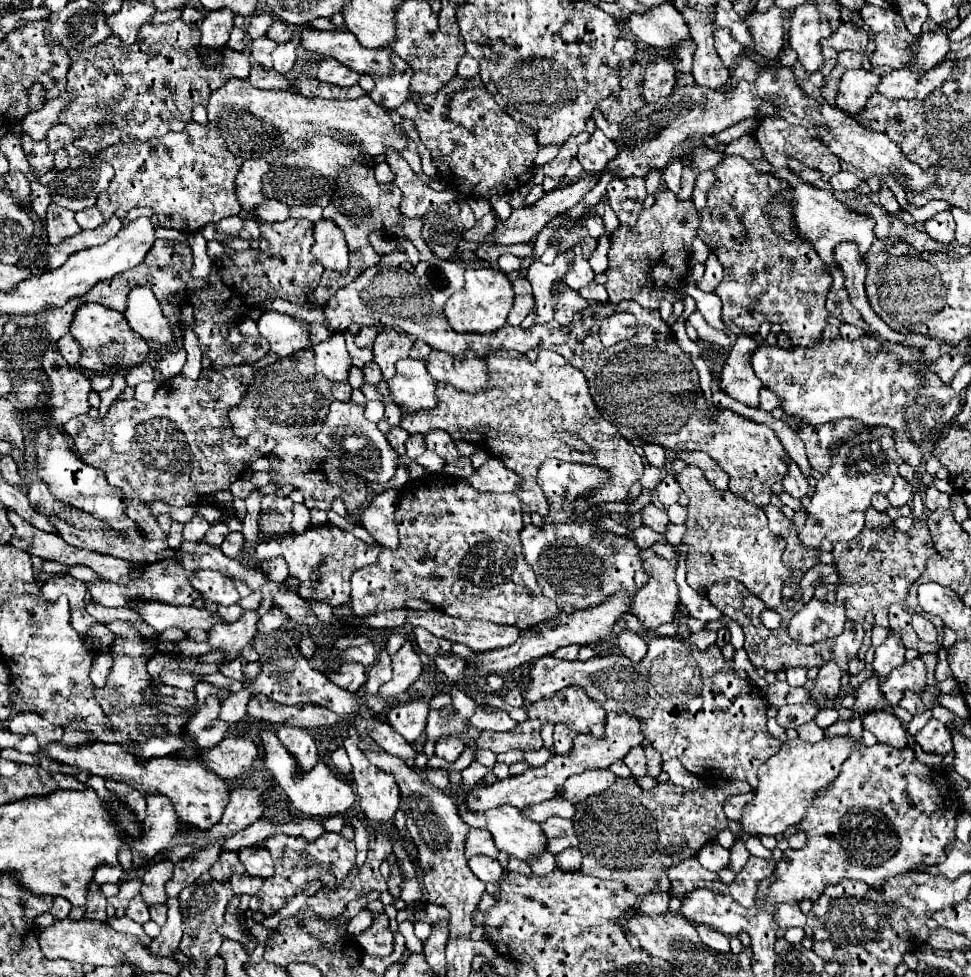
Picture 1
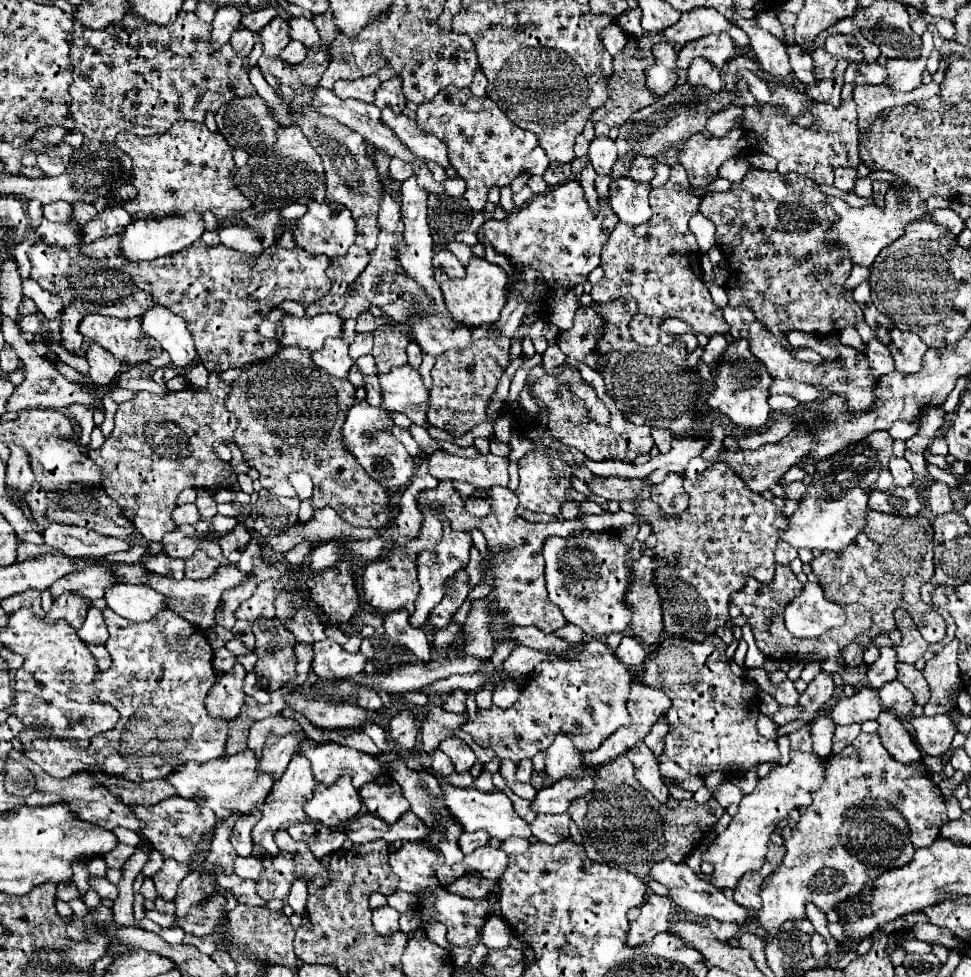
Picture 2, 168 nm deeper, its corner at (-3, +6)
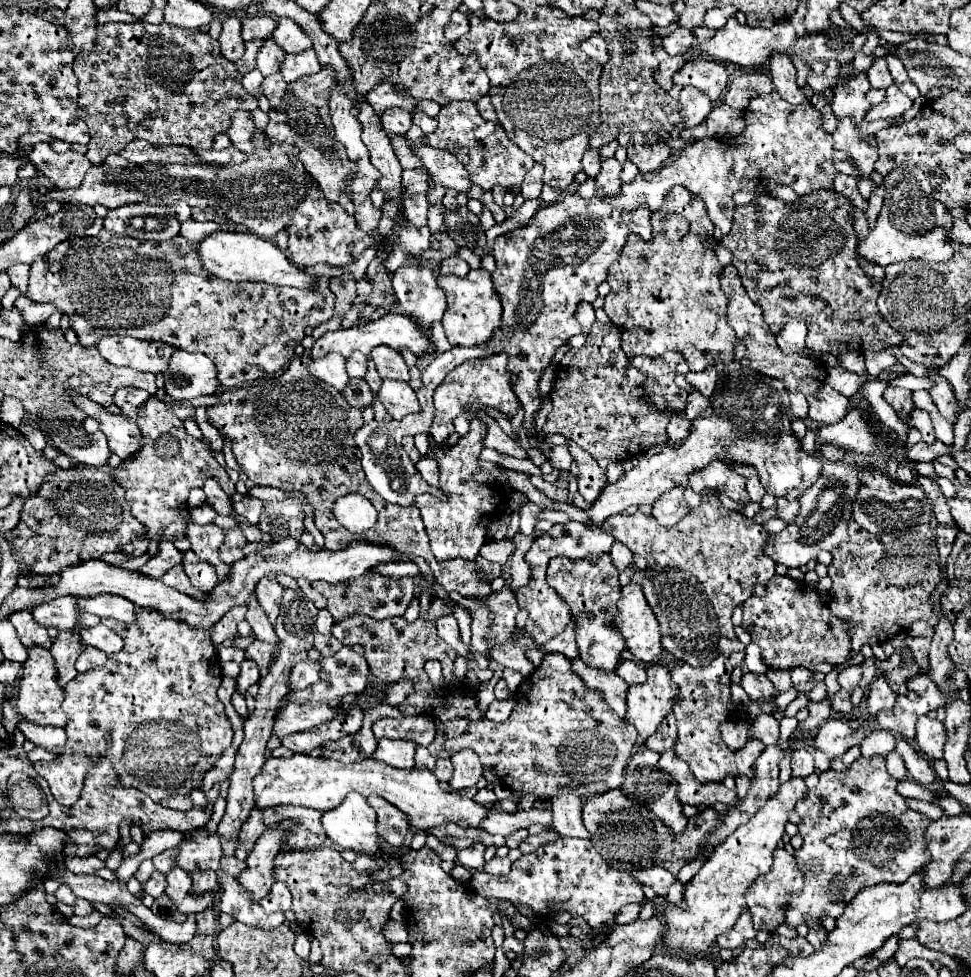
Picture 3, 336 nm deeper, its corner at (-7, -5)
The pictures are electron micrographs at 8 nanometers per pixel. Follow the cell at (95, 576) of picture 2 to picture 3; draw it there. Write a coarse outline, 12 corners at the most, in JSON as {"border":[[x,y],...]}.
{"border":[[72,596],[54,598],[32,610],[44,628],[66,632],[78,624]]}

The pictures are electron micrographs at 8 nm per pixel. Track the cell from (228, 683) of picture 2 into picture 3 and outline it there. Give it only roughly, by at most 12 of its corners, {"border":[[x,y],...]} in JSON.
{"border":[[246,658],[240,664],[238,692],[260,680],[260,670],[256,662]]}

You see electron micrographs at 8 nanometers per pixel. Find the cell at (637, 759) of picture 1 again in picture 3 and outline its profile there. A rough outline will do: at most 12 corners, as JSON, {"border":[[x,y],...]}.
{"border":[[640,748],[622,792],[654,812],[674,834],[688,818],[660,754]]}

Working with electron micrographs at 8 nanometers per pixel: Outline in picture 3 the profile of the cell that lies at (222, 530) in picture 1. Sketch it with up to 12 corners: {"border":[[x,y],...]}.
{"border":[[162,542],[158,554],[138,572],[162,578],[182,562],[182,552],[172,542]]}

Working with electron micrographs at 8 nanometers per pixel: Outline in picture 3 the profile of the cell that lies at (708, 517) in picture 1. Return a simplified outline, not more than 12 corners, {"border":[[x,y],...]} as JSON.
{"border":[[716,496],[670,528],[602,528],[646,558],[662,646],[702,668],[746,648],[732,610],[774,576],[770,534]]}

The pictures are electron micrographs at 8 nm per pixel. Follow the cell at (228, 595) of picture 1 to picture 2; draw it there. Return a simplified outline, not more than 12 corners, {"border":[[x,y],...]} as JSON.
{"border":[[196,551],[186,559],[188,579],[206,579],[214,575],[218,561],[206,551]]}

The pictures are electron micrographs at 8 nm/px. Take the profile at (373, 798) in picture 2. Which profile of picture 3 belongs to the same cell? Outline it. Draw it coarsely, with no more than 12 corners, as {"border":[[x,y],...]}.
{"border":[[370,796],[378,814],[378,834],[402,848],[406,816],[384,798]]}

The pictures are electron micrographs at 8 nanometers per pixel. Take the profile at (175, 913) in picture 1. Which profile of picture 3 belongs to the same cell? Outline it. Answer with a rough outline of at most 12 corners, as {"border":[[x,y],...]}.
{"border":[[198,870],[192,876],[192,892],[218,890],[214,870]]}

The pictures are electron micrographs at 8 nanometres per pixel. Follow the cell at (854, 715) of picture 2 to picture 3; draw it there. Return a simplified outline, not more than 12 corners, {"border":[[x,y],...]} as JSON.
{"border":[[830,718],[814,738],[814,750],[830,760],[858,746],[868,732]]}

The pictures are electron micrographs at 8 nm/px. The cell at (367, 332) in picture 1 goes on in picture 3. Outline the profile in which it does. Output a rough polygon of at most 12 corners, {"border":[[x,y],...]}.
{"border":[[354,352],[346,358],[350,378],[364,378],[366,356]]}

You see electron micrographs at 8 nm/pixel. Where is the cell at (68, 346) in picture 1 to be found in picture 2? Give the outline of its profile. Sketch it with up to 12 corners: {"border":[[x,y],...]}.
{"border":[[88,343],[86,361],[96,385],[112,383],[122,371],[98,343]]}

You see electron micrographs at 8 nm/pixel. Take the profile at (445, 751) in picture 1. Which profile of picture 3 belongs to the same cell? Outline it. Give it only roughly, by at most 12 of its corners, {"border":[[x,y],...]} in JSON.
{"border":[[462,750],[450,760],[452,792],[470,788],[482,778],[478,754]]}

